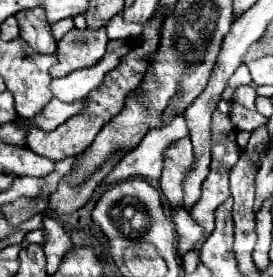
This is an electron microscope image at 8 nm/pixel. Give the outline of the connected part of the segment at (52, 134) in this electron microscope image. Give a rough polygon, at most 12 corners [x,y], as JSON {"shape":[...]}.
{"shape":[[162,19],[62,127],[26,127],[26,145],[52,161],[88,149],[140,85]]}

